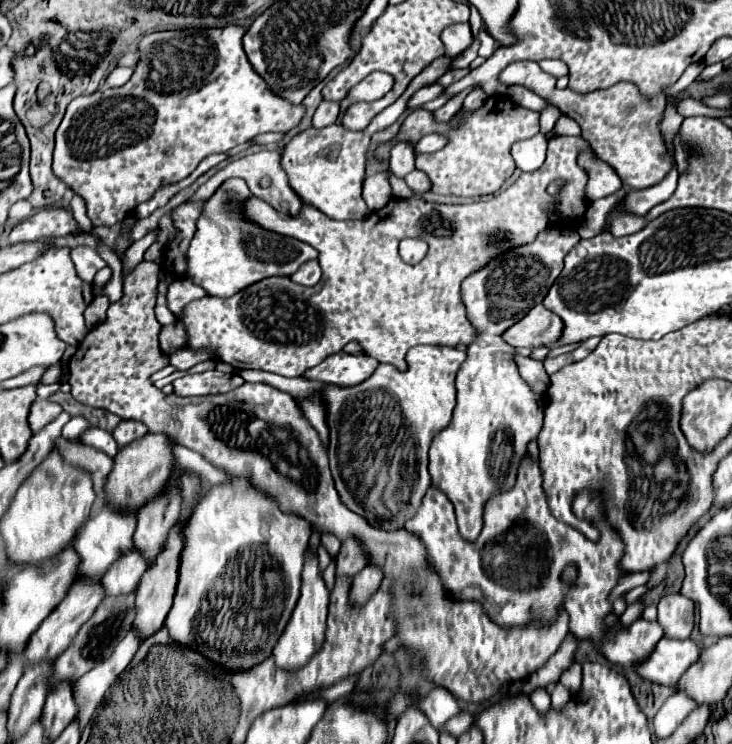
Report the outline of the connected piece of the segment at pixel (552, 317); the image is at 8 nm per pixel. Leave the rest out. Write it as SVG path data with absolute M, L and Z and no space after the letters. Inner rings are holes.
M537 305L519 323L509 327L503 339L513 347L537 349L557 343L561 333L563 333L563 321L559 319L559 315L545 309L543 305Z

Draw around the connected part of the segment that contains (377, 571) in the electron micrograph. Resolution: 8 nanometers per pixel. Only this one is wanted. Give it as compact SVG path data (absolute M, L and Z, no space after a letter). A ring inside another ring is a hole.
M367 565L359 575L355 575L353 589L351 589L351 599L357 603L363 603L363 595L371 595L383 579L383 571L379 565Z

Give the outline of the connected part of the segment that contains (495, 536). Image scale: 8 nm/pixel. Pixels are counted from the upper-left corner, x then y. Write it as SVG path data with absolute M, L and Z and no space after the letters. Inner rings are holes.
M525 455L523 463L519 465L517 481L511 487L511 491L505 491L503 495L495 495L495 499L487 501L487 507L483 511L483 531L479 533L479 539L465 541L459 535L453 504L437 487L429 487L427 495L423 497L421 509L411 521L405 523L405 531L415 535L425 545L429 565L439 575L449 599L481 603L483 611L487 611L487 615L491 615L491 619L503 629L523 627L529 623L551 625L555 623L559 611L565 611L569 615L569 633L575 635L575 639L593 641L597 651L607 661L629 669L641 663L653 651L657 641L663 637L663 629L659 627L659 623L651 623L642 617L633 622L633 625L622 628L617 633L607 631L604 618L612 612L609 595L611 595L611 589L625 575L625 571L619 571L619 555L623 555L623 541L609 527L607 551L599 551L599 547L595 547L593 541L579 535L579 531L567 527L565 523L559 523L547 507L539 461L529 455ZM567 565L575 565L579 569L579 575L571 583L565 583L561 577Z

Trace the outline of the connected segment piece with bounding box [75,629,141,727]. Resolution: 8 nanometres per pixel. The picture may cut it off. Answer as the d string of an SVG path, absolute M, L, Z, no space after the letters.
M135 629L127 633L121 643L115 647L109 659L97 663L89 673L85 673L75 683L75 699L79 705L77 721L81 727L87 727L95 709L103 703L107 689L117 681L117 675L131 663L135 651L139 649L141 637Z

